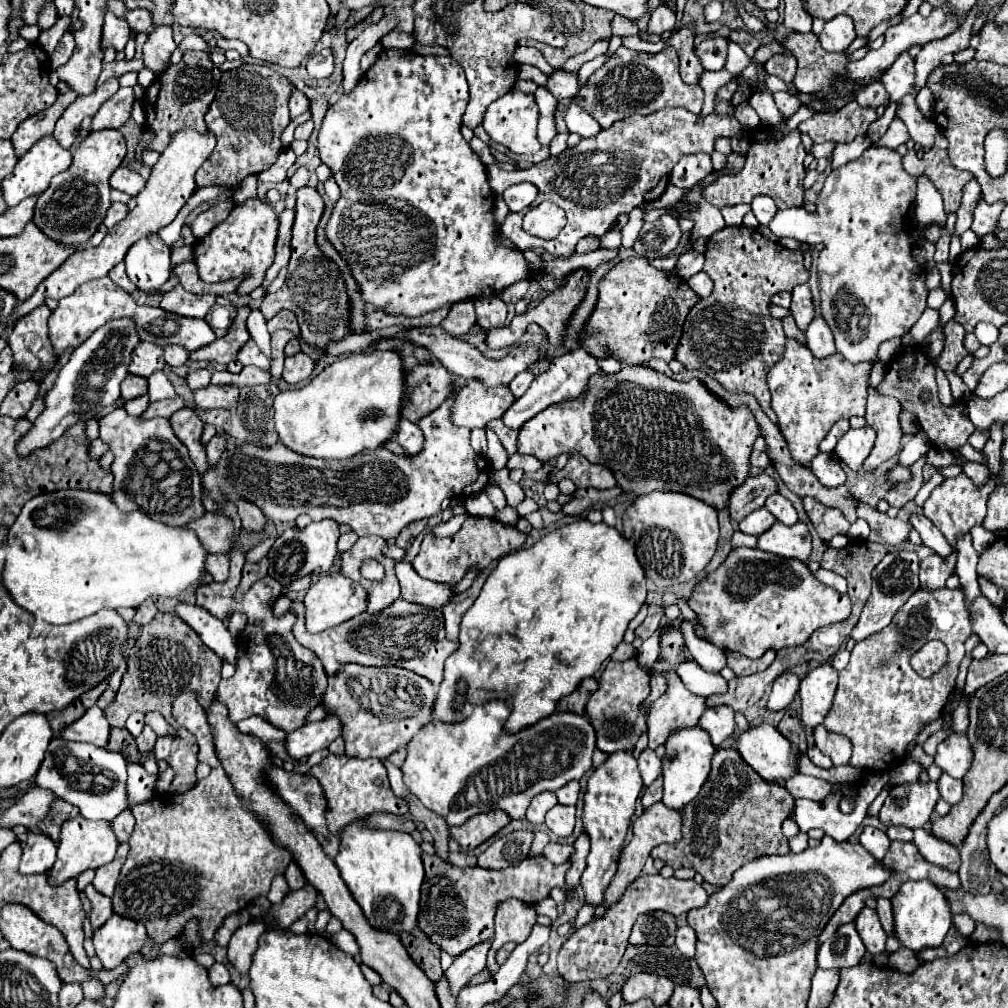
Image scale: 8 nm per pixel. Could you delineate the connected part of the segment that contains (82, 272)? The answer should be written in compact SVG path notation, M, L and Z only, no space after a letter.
M177 132L171 140L171 144L165 148L165 152L159 156L159 162L153 166L151 176L145 184L145 188L135 196L137 206L113 228L107 230L103 242L97 248L85 246L83 250L75 252L71 256L71 260L65 260L63 266L59 266L53 274L49 274L33 292L31 298L27 298L25 302L21 302L17 306L17 310L11 316L11 322L17 320L17 316L25 316L27 312L31 312L31 308L37 308L39 304L45 304L45 298L55 298L61 300L65 296L71 296L75 292L75 288L79 288L81 284L93 280L93 278L103 278L107 276L107 272L123 262L123 256L127 254L127 248L147 236L147 234L155 234L159 228L171 224L175 220L175 216L179 214L179 210L185 206L185 202L189 200L189 196L195 192L195 172L197 168L209 158L209 154L215 148L215 136L211 136L211 132L207 134L197 134L197 132Z

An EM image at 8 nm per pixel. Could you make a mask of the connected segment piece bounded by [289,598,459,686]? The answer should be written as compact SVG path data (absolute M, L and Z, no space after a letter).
M401 598L395 600L391 606L379 610L377 614L369 614L369 612L357 614L355 618L351 618L335 628L323 630L319 634L309 634L305 630L305 614L303 614L301 600L293 600L289 612L293 612L297 616L297 622L291 630L295 640L301 646L315 652L315 656L321 660L327 674L339 670L339 666L347 664L347 662L373 666L375 664L373 652L379 652L379 658L383 658L383 666L397 666L397 668L411 670L415 674L427 678L435 686L439 686L443 680L443 664L459 646L457 642L447 640L441 610L431 610L421 604L405 602Z

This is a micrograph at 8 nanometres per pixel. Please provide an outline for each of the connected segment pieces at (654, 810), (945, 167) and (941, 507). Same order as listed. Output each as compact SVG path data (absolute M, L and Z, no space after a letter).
M657 802L653 804L651 808L647 808L633 824L633 840L625 846L623 854L621 854L621 860L619 860L619 870L615 874L615 878L611 880L611 884L607 886L605 890L605 898L603 898L603 906L605 908L611 908L621 896L623 892L627 890L627 886L631 882L637 880L641 868L645 866L645 860L649 858L651 850L659 844L665 844L665 842L675 842L675 840L681 840L681 832L679 832L679 816L681 812L671 812L669 808L663 808L663 802Z
M931 148L927 150L921 158L917 158L915 150L909 150L903 156L903 168L909 172L913 178L927 176L935 188L941 192L943 202L945 202L945 214L957 212L963 196L963 186L969 182L973 176L971 172L959 170L951 164L949 156L945 156L945 150Z
M961 474L957 478L947 478L941 486L937 486L931 492L929 500L923 506L923 516L929 518L943 532L947 542L951 544L951 540L955 540L955 536L959 536L959 532L969 532L975 524L983 522L985 502L987 502L989 494L991 494L991 480L981 490L977 490L965 474Z

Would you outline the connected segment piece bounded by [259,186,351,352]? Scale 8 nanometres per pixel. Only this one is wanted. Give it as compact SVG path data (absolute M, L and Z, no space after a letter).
M299 188L297 190L297 204L295 204L295 226L293 226L293 240L291 240L291 260L289 260L289 274L285 286L275 292L267 294L259 306L265 320L271 320L281 310L291 310L297 316L301 338L325 352L329 342L339 342L351 334L351 302L345 288L345 280L335 266L333 260L325 258L315 242L315 230L325 212L325 202L315 188Z

